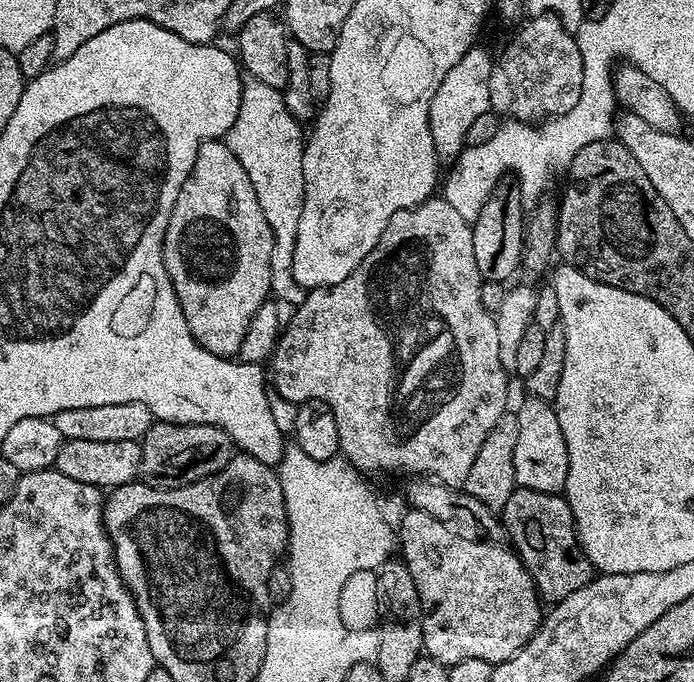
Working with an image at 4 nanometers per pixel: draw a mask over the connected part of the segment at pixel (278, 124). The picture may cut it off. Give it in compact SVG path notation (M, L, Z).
M250 75L243 77L242 98L238 106L238 116L230 126L226 137L228 148L242 162L254 194L258 194L258 206L266 214L274 238L272 251L273 265L291 265L294 246L298 238L298 218L302 214L304 201L304 179L302 178L302 154L306 132L301 121L294 119L286 110L283 91Z

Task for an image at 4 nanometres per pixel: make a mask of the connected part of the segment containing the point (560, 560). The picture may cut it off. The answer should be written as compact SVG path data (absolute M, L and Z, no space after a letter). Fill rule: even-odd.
M518 486L506 501L502 523L507 539L512 539L511 547L536 583L541 601L555 602L566 598L566 594L582 590L582 586L594 579L590 558L586 558L576 537L574 514L563 495Z

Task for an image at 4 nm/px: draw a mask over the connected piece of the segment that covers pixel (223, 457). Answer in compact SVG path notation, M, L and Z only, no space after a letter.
M153 422L139 441L142 462L139 479L151 488L178 488L222 470L232 461L234 445L224 429L209 424Z

